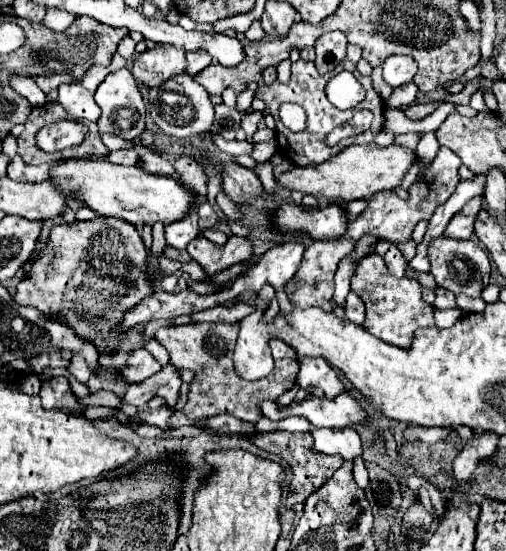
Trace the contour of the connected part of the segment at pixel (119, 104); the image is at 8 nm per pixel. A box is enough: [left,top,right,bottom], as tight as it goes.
[95,68,145,140]

